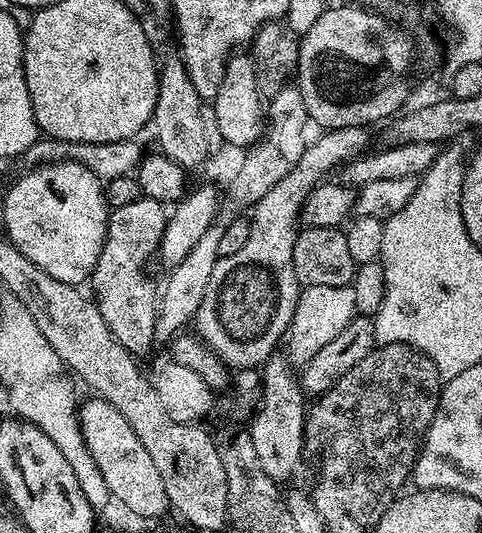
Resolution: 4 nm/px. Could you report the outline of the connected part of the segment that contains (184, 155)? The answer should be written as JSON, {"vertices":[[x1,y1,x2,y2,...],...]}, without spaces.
{"vertices":[[174,53,160,63,158,78,158,96,152,120,154,139,158,142,157,150,168,156,176,165,180,165,187,173,202,169,206,163,208,150,204,138,204,117,202,109,204,101,196,93,192,79,188,77,188,69,184,65,181,54]]}

